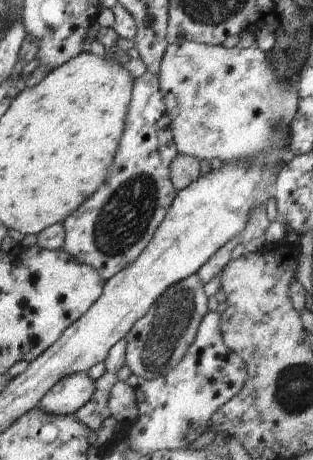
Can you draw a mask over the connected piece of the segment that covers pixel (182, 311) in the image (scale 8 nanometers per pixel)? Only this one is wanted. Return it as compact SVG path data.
M198 273L166 288L166 292L124 336L125 361L131 372L144 381L164 378L166 374L170 374L170 370L178 366L182 358L188 354L188 348L194 344L200 323L208 311L208 297Z

